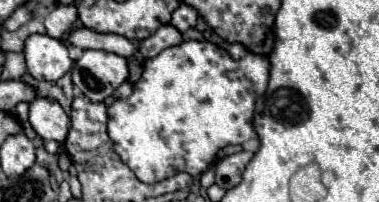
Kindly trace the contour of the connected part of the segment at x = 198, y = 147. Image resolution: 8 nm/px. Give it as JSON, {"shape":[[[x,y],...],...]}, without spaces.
{"shape":[[[187,40],[179,46],[163,50],[159,56],[145,62],[139,82],[133,84],[133,94],[125,100],[115,100],[107,110],[109,138],[115,144],[115,152],[145,184],[167,180],[179,172],[199,176],[209,168],[209,164],[213,164],[221,148],[229,144],[243,144],[245,140],[257,136],[251,118],[255,110],[255,98],[267,88],[269,68],[271,64],[267,56],[247,52],[241,60],[233,60],[227,50],[211,42]]]}

